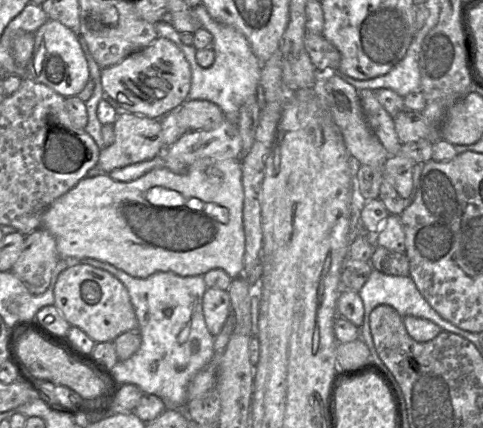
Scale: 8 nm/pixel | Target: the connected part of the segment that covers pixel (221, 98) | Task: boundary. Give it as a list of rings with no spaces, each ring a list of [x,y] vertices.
[[[198,5],[192,9],[193,17],[199,21],[201,27],[205,28],[213,36],[212,48],[215,52],[215,61],[208,68],[201,67],[196,60],[197,49],[193,45],[188,46],[181,41],[179,48],[184,53],[192,72],[188,99],[208,100],[215,103],[221,108],[226,118],[234,120],[237,124],[239,109],[247,99],[251,96],[257,96],[259,99],[262,63],[254,54],[248,40],[241,32],[213,19],[203,5]]]

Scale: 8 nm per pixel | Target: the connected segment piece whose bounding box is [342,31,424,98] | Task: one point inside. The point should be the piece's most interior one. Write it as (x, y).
(404, 78)

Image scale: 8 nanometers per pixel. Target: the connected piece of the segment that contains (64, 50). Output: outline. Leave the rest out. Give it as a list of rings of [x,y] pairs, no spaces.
[[[48,19],[34,32],[34,49],[25,75],[63,97],[76,96],[90,80],[89,67],[78,35],[59,21]]]

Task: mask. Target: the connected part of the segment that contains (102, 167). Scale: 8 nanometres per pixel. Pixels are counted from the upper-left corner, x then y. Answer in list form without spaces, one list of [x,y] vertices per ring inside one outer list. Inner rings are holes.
[[[128,111],[118,114],[113,123],[115,140],[110,146],[100,149],[97,167],[102,173],[125,167],[130,164],[151,160],[164,150],[162,129],[159,119],[130,113]]]

